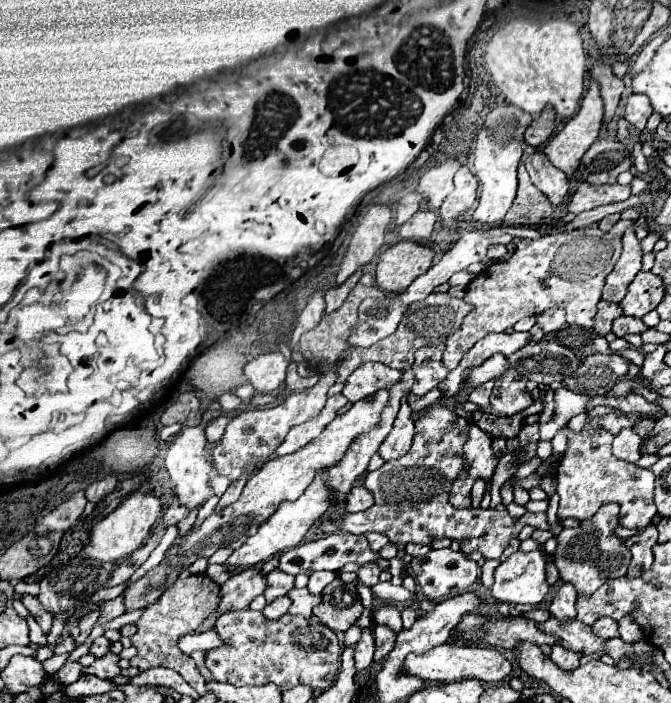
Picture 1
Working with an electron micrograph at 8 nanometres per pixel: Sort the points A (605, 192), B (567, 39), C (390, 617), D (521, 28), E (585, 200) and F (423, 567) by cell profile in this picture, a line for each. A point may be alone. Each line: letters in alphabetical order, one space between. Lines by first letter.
A E
B D
C
F

